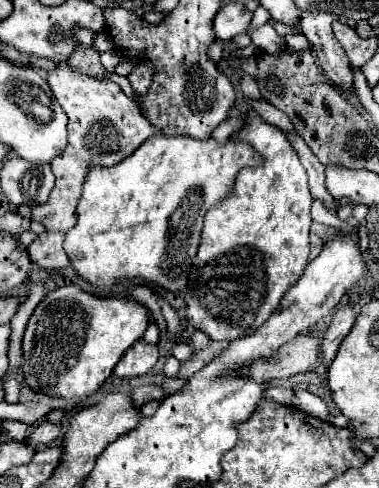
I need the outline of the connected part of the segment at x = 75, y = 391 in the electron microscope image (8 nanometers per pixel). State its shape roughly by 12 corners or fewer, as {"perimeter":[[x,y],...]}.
{"perimeter":[[78,285],[46,293],[24,333],[24,381],[90,397],[150,311]]}

